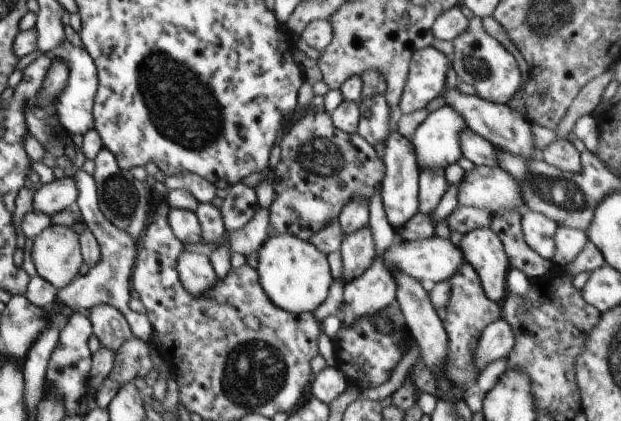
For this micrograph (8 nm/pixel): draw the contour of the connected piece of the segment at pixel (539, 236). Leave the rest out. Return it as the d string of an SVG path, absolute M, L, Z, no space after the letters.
M524 211L521 217L522 233L527 245L543 259L552 260L555 253L555 234L558 225L542 213Z

